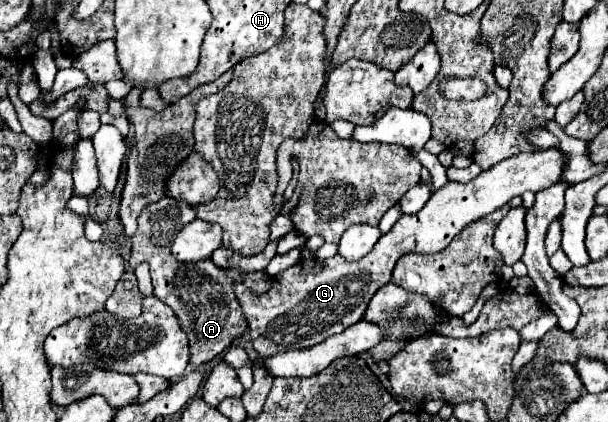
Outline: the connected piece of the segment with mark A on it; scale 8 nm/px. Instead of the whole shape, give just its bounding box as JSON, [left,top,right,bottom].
[131,196,271,366]

